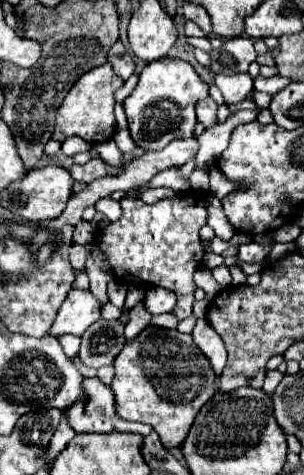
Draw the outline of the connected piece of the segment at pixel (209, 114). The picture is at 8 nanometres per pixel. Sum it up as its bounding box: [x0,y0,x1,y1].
[196,96,216,128]

